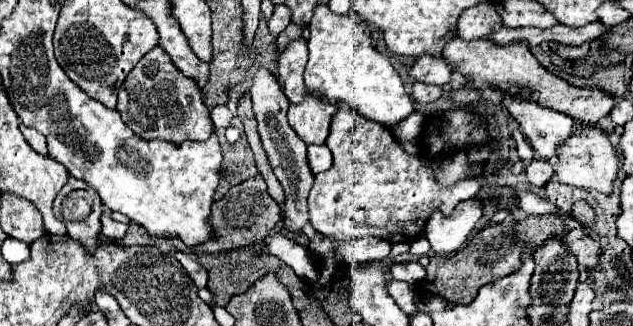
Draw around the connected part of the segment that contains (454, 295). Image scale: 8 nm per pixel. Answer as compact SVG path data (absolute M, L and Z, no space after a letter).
M576 202L572 208L572 216L528 216L522 222L506 220L500 224L492 224L480 230L462 250L458 250L450 258L432 254L424 278L424 286L432 290L418 290L418 284L414 286L414 290L420 296L440 296L450 304L470 304L484 284L496 282L498 278L504 278L520 268L520 256L526 244L532 244L536 248L538 244L542 244L542 240L546 240L546 236L550 236L550 232L560 234L568 226L570 218L578 222L592 222L596 216L586 202Z

